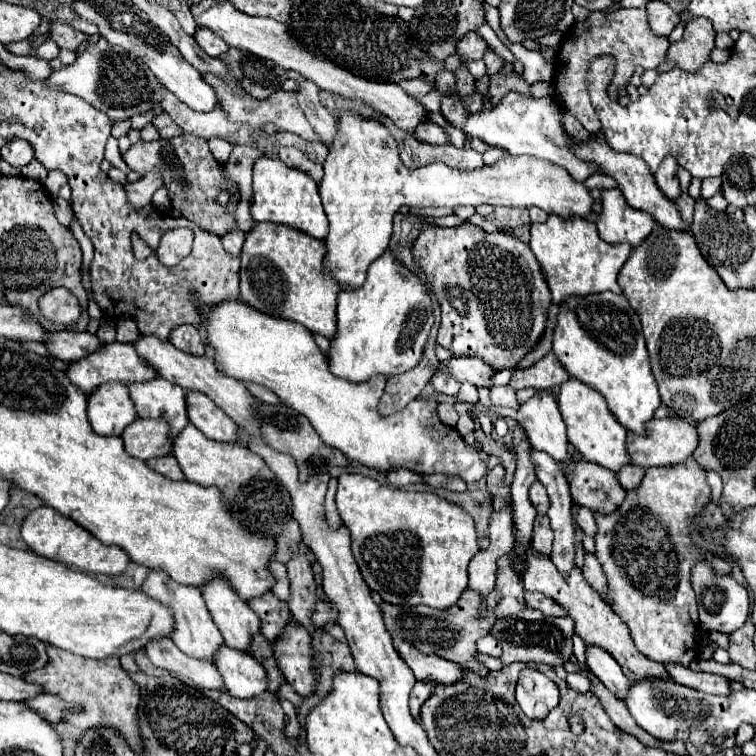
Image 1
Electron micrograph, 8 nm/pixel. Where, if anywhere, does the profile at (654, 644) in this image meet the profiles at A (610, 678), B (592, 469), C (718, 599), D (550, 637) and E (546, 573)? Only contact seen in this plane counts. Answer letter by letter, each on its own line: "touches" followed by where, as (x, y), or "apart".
A: apart
B: touches (615, 509)
C: touches (694, 592)
D: apart
E: touches (631, 637)

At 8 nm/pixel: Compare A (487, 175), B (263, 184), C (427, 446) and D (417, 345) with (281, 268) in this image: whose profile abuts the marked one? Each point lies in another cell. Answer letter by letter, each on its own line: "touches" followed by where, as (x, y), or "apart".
A: touches (326, 268)
B: touches (291, 227)
C: touches (275, 317)
D: touches (336, 313)

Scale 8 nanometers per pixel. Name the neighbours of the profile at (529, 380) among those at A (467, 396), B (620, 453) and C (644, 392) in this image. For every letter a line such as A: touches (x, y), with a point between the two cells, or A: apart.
A: apart
B: touches (564, 382)
C: touches (561, 363)

